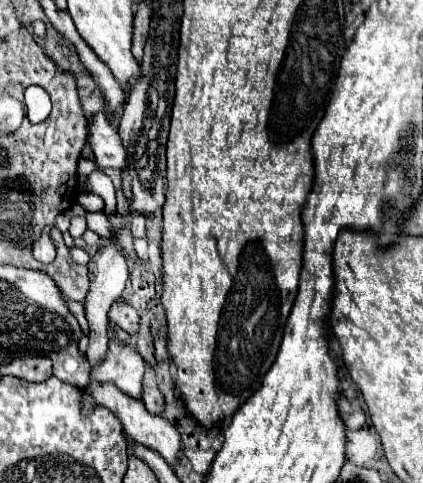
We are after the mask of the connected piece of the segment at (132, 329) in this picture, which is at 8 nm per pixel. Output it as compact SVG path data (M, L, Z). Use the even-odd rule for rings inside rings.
M123 300L113 302L113 306L109 310L109 320L113 324L117 324L119 328L123 328L127 334L137 334L137 330L139 330L139 314L137 314L137 310L131 304L123 302Z

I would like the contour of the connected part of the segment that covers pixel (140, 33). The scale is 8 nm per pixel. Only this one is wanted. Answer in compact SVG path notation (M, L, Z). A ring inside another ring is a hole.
M141 2L137 6L137 14L133 20L133 56L139 62L143 58L143 46L147 40L147 32L149 32L149 22L151 22L151 10L147 6L147 2Z

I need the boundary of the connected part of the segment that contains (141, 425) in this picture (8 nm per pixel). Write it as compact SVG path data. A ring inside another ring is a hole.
M89 382L85 390L95 398L97 404L109 408L113 414L117 414L117 418L121 418L123 430L129 438L133 438L135 442L139 442L139 444L155 450L155 452L159 452L171 466L175 464L175 460L181 456L181 440L179 440L177 430L165 418L147 412L145 404L141 400L127 398L127 394L123 394L117 386L111 386L111 382Z

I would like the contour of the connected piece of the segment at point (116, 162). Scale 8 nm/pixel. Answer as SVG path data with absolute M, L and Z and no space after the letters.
M97 112L89 118L89 138L93 154L97 163L96 170L101 170L106 166L123 170L127 166L127 154L123 150L121 138L117 130L107 122L107 116L103 112Z

